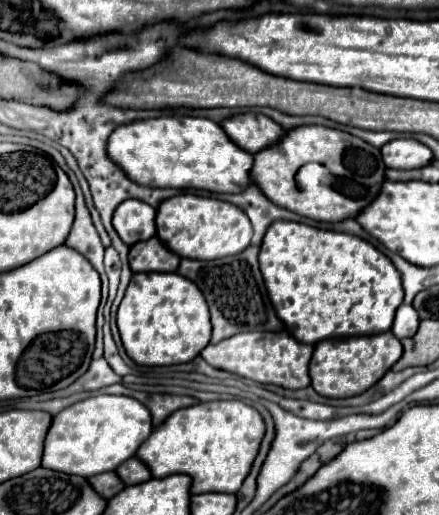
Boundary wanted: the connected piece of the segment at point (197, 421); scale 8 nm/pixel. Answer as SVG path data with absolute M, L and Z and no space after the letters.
M241 400L199 402L173 412L153 434L145 446L137 450L155 478L171 474L189 474L193 478L191 494L203 492L237 492L247 478L253 460L259 454L259 444L265 436L261 414Z

